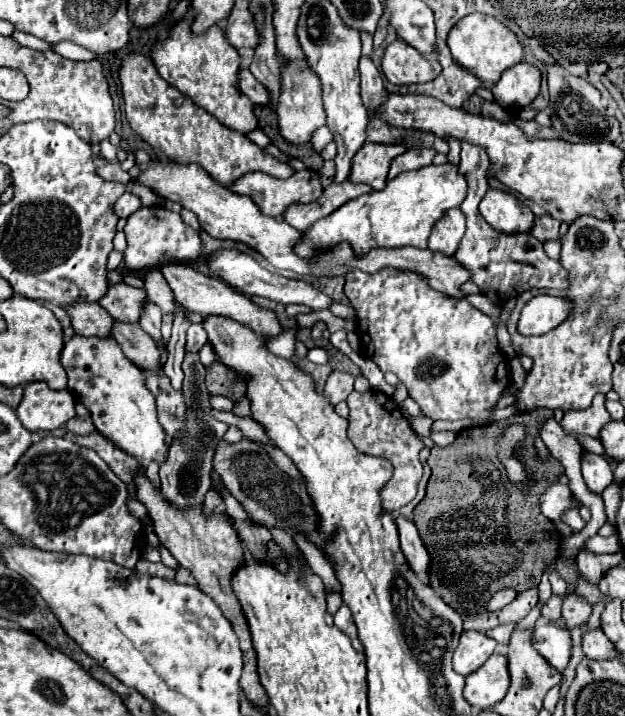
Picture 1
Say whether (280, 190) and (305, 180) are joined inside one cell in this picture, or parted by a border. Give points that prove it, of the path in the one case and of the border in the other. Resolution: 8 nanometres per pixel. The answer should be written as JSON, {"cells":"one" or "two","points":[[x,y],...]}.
{"cells":"one","points":[[292,186]]}

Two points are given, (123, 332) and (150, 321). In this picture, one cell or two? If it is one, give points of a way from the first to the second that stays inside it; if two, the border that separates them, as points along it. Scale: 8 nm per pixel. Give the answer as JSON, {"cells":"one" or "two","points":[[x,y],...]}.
{"cells":"two","points":[[139,324],[140,327],[143,328],[144,333],[147,333],[154,340],[154,343],[157,346]]}

